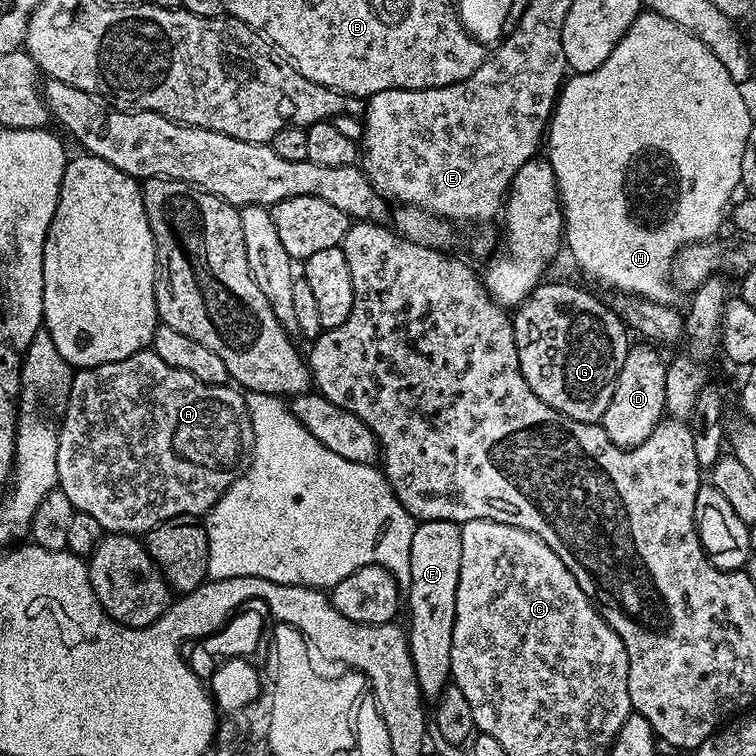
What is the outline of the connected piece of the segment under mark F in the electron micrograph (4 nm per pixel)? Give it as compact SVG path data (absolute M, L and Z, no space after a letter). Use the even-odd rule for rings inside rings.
M426 520L417 523L414 530L414 542L410 542L410 582L406 586L406 608L412 615L412 621L406 624L408 647L411 648L413 666L417 680L425 697L436 698L444 691L450 680L452 663L450 646L454 634L456 617L456 599L458 598L458 578L462 562L461 525L455 520Z

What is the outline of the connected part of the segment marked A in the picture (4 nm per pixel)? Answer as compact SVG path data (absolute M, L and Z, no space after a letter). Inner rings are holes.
M151 350L134 352L121 360L106 360L93 368L81 368L73 375L70 394L62 408L64 421L61 419L58 424L56 483L65 492L73 507L79 512L90 514L90 518L98 521L105 533L147 534L157 524L164 520L173 520L176 516L203 517L236 480L238 472L236 467L239 466L240 459L243 456L245 459L246 456L246 442L252 440L252 420L248 416L248 402L239 394L241 395L235 387L228 384L207 384L194 378L194 374L186 370L178 370L162 362L162 358L158 358L158 354Z

